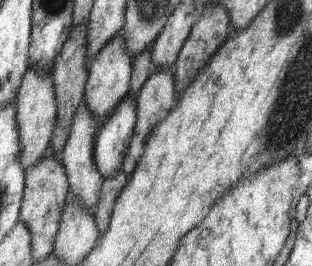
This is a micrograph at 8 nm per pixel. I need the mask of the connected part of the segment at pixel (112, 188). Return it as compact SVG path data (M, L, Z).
M124 170L120 171L115 177L105 179L102 187L102 196L95 214L95 219L102 235L109 229L117 198L129 182L130 176Z

